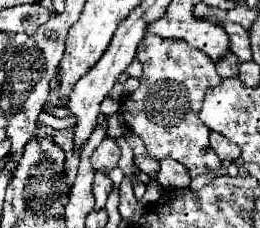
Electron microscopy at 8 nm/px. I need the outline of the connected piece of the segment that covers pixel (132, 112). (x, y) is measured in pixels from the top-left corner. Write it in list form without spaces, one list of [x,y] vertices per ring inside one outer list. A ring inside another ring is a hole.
[[[152,33],[138,45],[136,59],[142,63],[144,75],[140,77],[140,87],[120,99],[118,111],[124,123],[144,141],[152,159],[176,159],[192,177],[218,171],[222,163],[208,147],[208,127],[198,119],[206,91],[222,83],[214,61],[182,39],[164,39]]]

